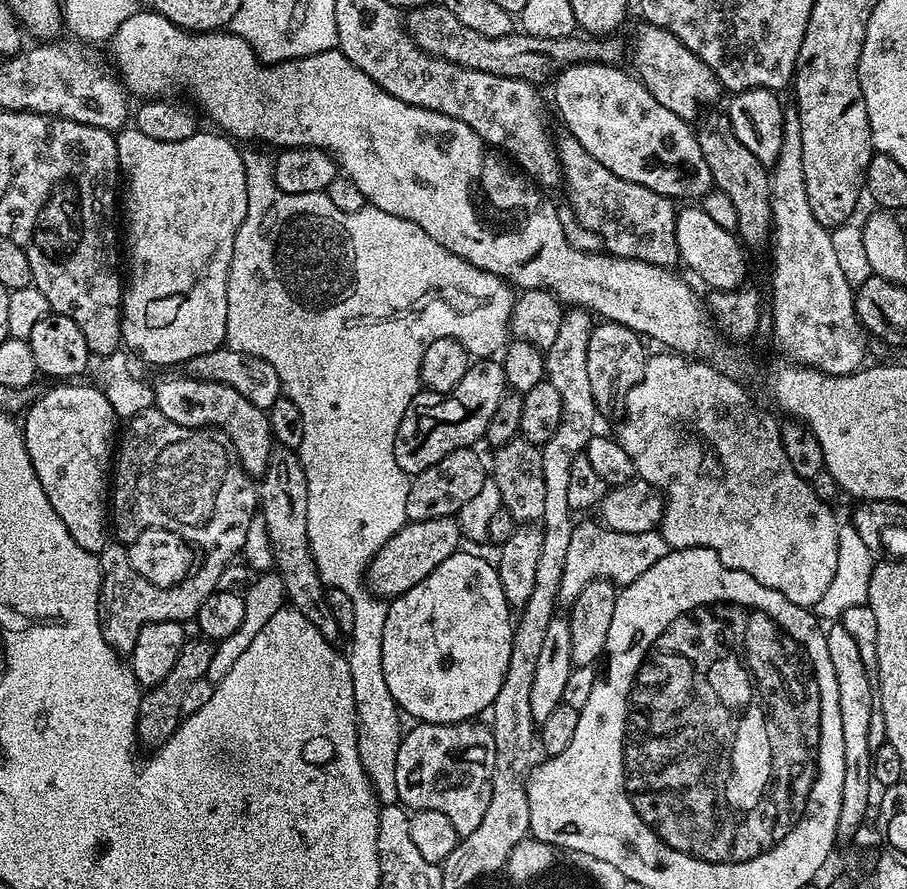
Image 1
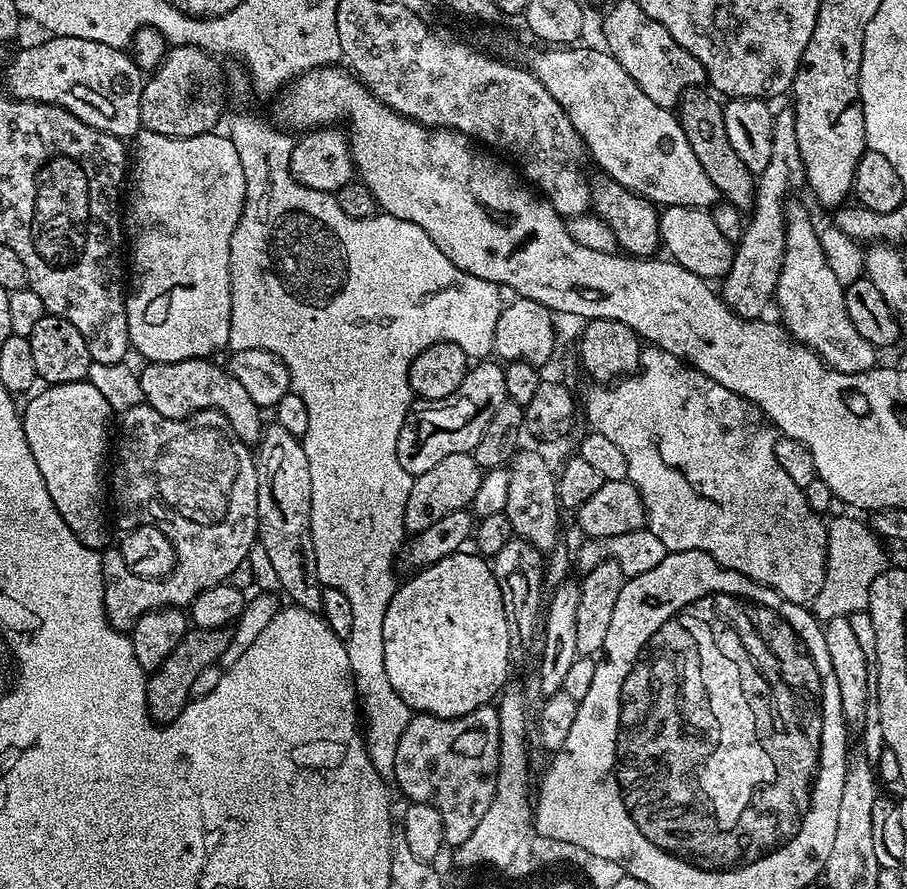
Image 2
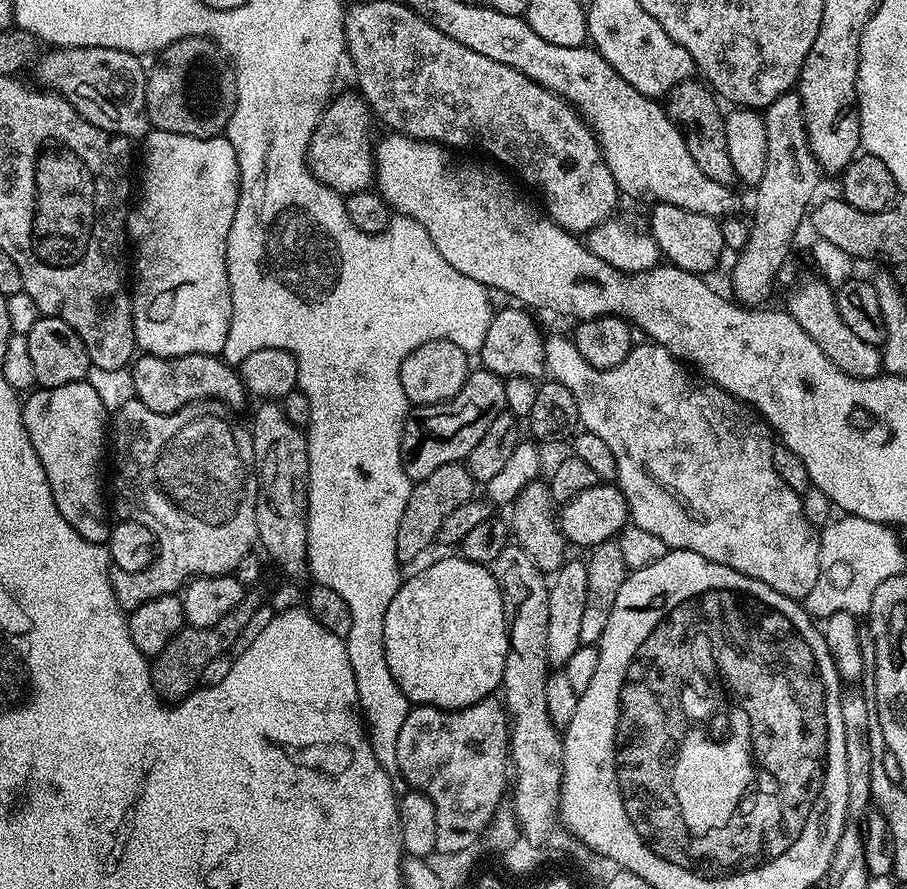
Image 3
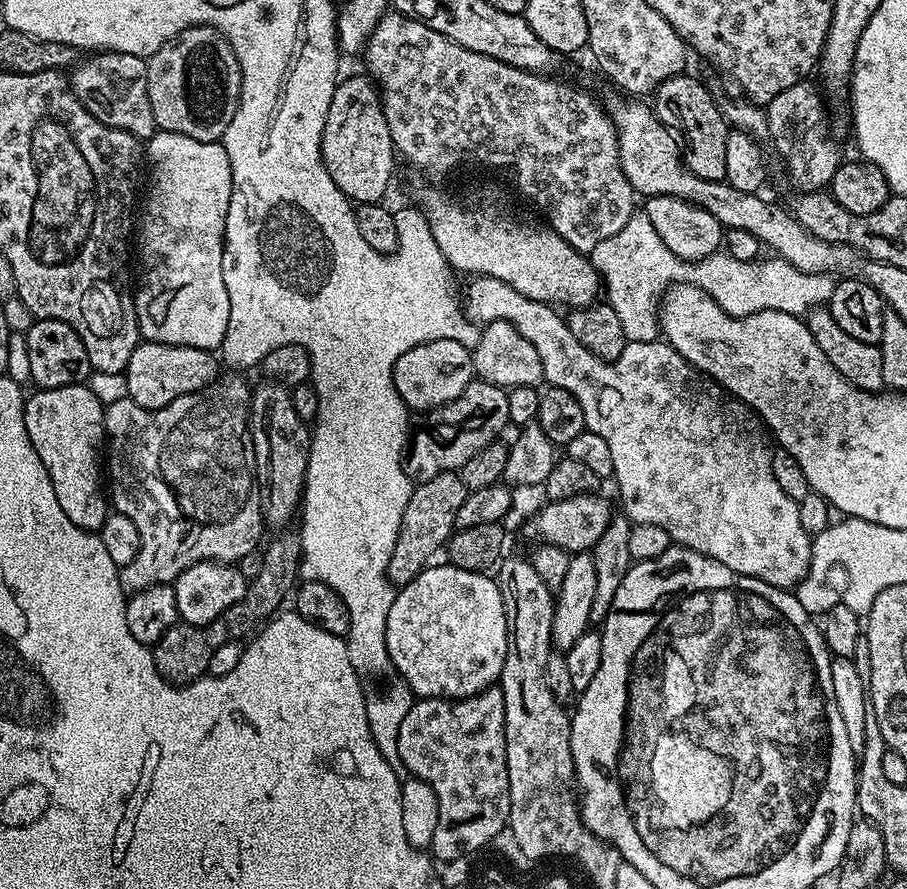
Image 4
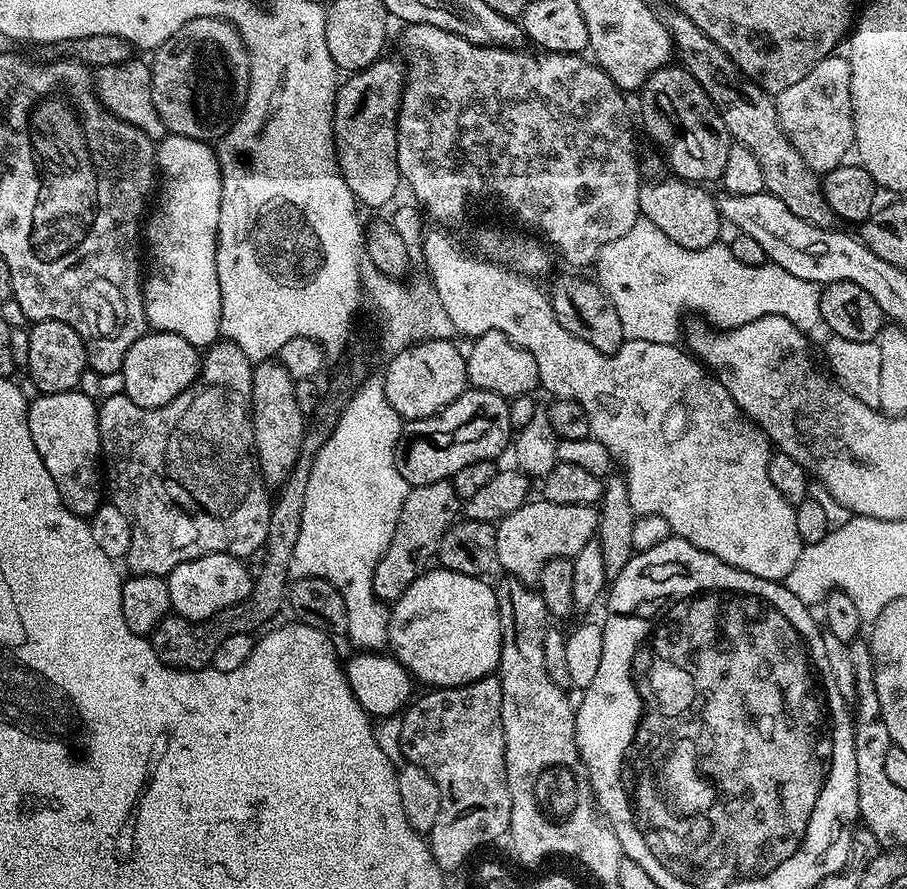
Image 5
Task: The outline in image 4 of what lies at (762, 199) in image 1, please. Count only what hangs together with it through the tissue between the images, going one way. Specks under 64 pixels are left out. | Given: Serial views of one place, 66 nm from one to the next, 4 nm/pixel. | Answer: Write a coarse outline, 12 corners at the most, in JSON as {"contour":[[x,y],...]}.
{"contour":[[688,75],[666,78],[654,108],[703,180],[723,181],[730,125]]}

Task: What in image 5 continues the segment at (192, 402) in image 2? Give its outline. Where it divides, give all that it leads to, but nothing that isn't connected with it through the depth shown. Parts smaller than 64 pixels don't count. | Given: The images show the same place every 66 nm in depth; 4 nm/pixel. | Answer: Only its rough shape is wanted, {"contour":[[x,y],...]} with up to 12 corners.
{"contour":[[145,331],[126,350],[123,395],[166,406],[199,381],[201,349]]}

